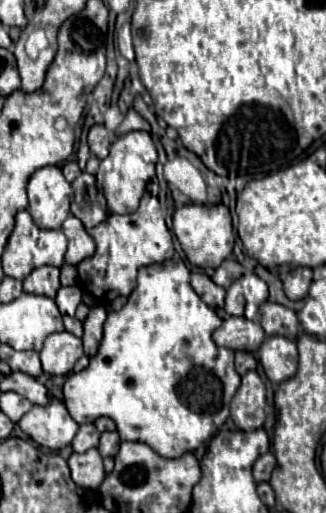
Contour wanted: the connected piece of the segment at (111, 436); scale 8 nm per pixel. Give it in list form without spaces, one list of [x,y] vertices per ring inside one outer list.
[[[102,433],[100,437],[100,445],[98,445],[98,451],[102,453],[102,457],[116,457],[118,453],[118,445],[120,445],[120,437],[118,433]]]

